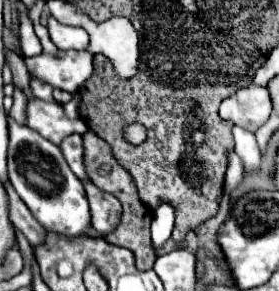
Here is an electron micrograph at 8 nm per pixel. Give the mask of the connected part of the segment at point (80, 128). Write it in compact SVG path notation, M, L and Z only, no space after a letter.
M33 97L25 109L27 125L49 139L51 143L59 145L71 133L85 133L87 125L81 119L69 119L63 111L63 105L57 101L41 101Z

